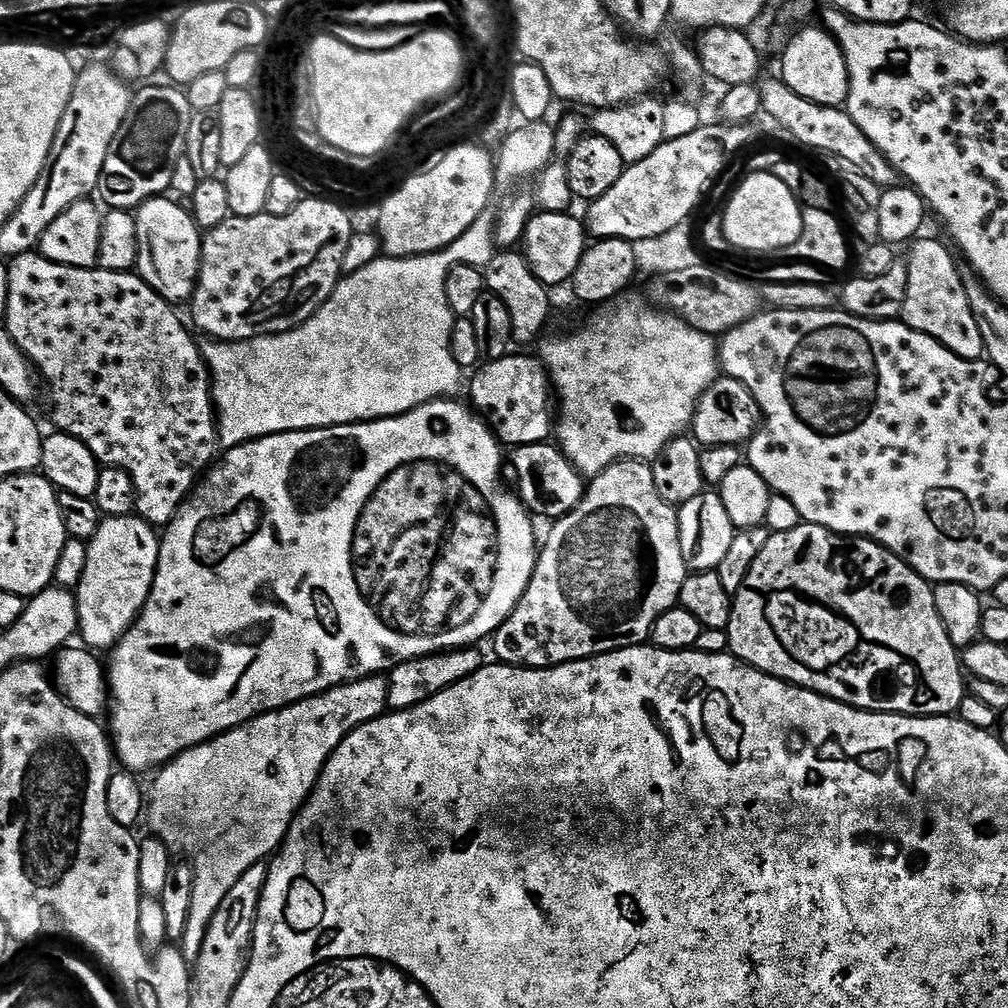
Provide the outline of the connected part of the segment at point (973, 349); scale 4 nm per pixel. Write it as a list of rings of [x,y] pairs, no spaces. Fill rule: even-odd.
[[[920,238],[911,245],[912,253],[906,257],[908,285],[904,303],[903,323],[934,338],[946,350],[967,360],[985,359],[982,330],[970,310],[970,302],[964,289],[965,277],[956,269],[956,260],[944,244],[936,240]]]

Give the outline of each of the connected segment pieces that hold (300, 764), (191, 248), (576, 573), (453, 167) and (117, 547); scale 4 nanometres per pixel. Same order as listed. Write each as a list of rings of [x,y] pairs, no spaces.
[[[383,675],[367,676],[361,680],[351,680],[349,684],[339,684],[337,688],[331,688],[329,692],[324,692],[321,696],[311,696],[305,700],[299,700],[297,704],[291,704],[289,708],[279,708],[277,712],[266,712],[262,716],[255,716],[247,724],[239,724],[238,727],[231,728],[228,732],[223,732],[216,739],[207,740],[204,744],[198,745],[197,748],[191,748],[190,751],[183,752],[181,756],[168,761],[167,764],[163,765],[155,773],[155,776],[157,775],[156,789],[153,792],[151,789],[150,792],[150,820],[152,816],[153,828],[151,831],[157,837],[160,837],[173,853],[185,852],[186,855],[192,856],[193,862],[196,863],[193,900],[188,916],[187,935],[189,937],[203,937],[204,933],[208,931],[214,914],[222,906],[226,894],[230,894],[234,882],[238,882],[238,878],[242,878],[242,874],[246,874],[246,870],[250,870],[250,866],[254,866],[261,863],[265,858],[271,857],[279,849],[280,845],[284,843],[284,836],[288,833],[289,826],[292,825],[292,821],[295,820],[296,815],[300,813],[301,808],[308,800],[308,795],[316,788],[316,784],[320,781],[320,775],[328,759],[338,750],[338,746],[346,736],[358,726],[383,716],[387,708],[388,682]]]
[[[166,196],[150,199],[136,210],[134,228],[139,247],[136,270],[168,303],[187,303],[195,293],[200,274],[203,237],[191,213],[168,199]]]
[[[616,506],[588,507],[585,517],[572,525],[566,531],[564,542],[560,546],[562,558],[562,572],[558,576],[562,586],[562,598],[570,612],[586,626],[602,632],[602,636],[612,636],[612,630],[630,624],[630,612],[644,596],[650,596],[650,590],[656,584],[656,549],[652,544],[648,526],[640,524],[640,516],[632,512],[632,508],[616,508]]]
[[[480,144],[474,148],[460,148],[460,152],[452,152],[452,156],[448,156],[439,170],[432,172],[432,175],[412,181],[412,184],[408,184],[393,200],[383,199],[379,207],[381,210],[378,235],[383,251],[389,257],[427,256],[430,252],[439,252],[442,248],[448,248],[483,211],[490,208],[492,188],[497,187],[496,166],[493,153],[488,153],[485,148]]]
[[[138,514],[101,519],[94,538],[87,541],[86,570],[74,589],[80,615],[78,636],[89,649],[111,650],[132,628],[154,586],[160,542],[157,529]]]

